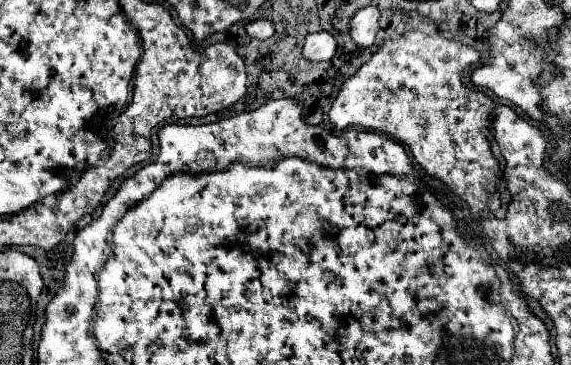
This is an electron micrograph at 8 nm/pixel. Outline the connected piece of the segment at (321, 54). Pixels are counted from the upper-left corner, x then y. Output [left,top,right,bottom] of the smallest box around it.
[302,31,336,63]

